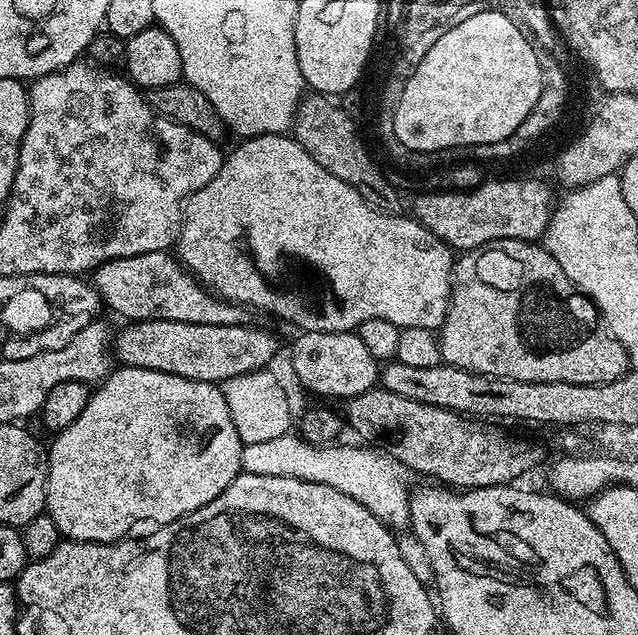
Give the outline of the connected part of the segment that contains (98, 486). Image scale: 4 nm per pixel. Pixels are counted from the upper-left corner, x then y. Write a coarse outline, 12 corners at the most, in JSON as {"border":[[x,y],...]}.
{"border":[[112,370],[47,455],[60,536],[114,543],[240,474],[222,390]]}

